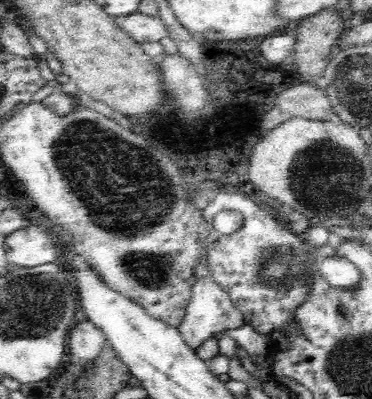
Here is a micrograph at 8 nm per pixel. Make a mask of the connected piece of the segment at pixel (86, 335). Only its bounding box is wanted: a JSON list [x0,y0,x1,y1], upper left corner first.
[67,321,104,363]

